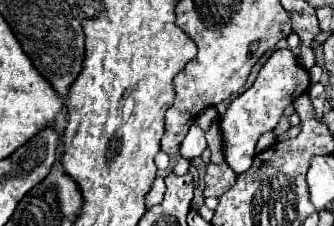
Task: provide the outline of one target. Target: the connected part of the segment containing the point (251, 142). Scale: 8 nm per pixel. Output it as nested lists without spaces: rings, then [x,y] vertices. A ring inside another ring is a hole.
[[[289,48],[271,54],[271,58],[261,68],[253,86],[245,90],[241,96],[237,96],[227,108],[227,112],[221,116],[221,132],[225,142],[223,152],[227,164],[233,168],[235,174],[243,174],[247,172],[247,168],[251,168],[251,160],[257,154],[255,146],[261,134],[275,130],[285,108],[291,106],[309,88],[311,88],[309,72],[299,64],[299,58]]]

